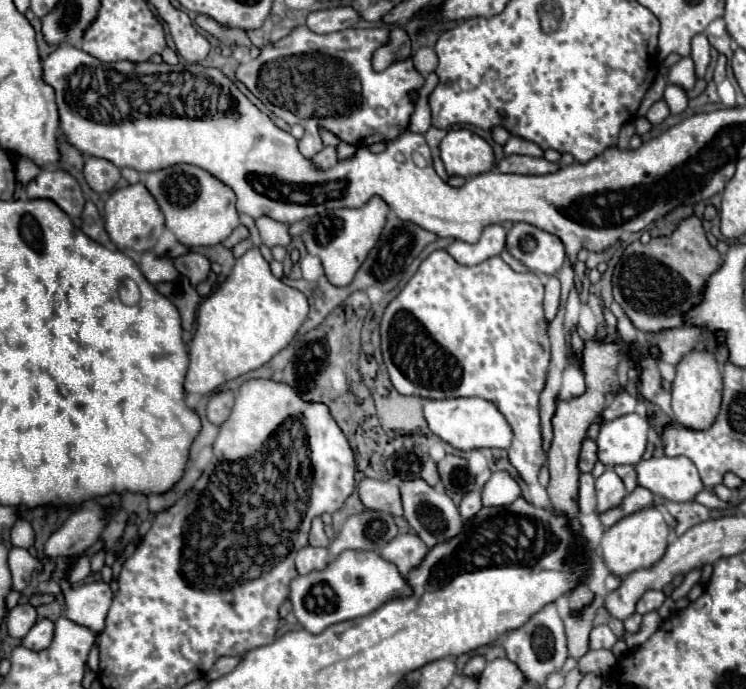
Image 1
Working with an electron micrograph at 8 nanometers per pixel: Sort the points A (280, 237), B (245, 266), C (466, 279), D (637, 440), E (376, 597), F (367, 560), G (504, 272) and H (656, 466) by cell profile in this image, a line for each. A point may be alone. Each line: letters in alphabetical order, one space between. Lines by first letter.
A
B
C G
D
E F
H

